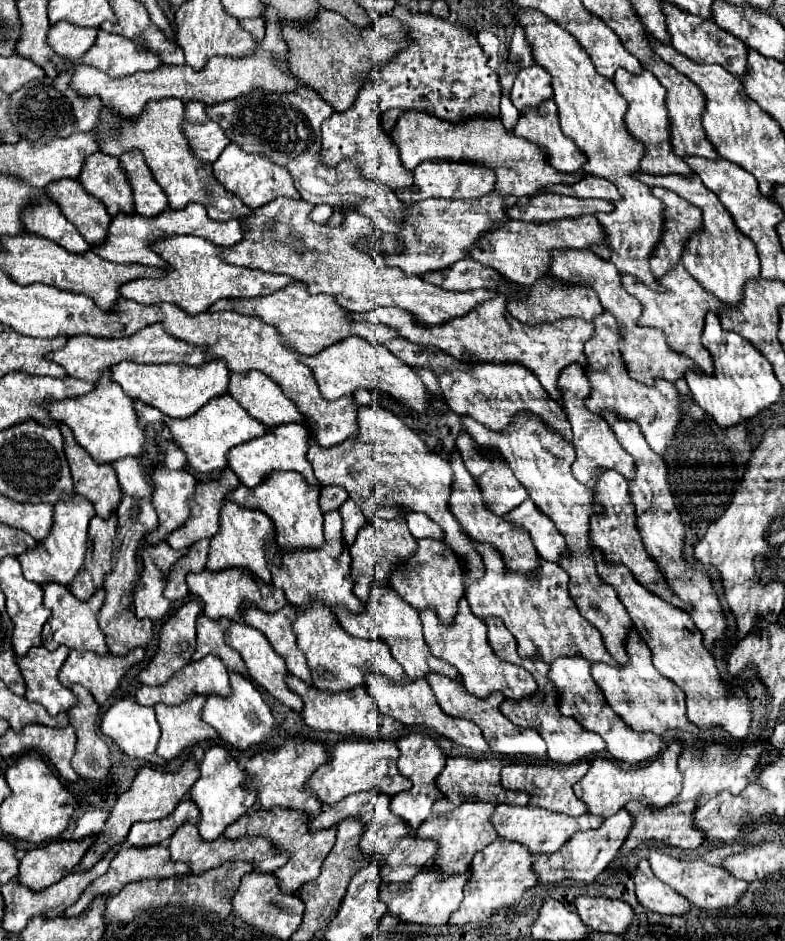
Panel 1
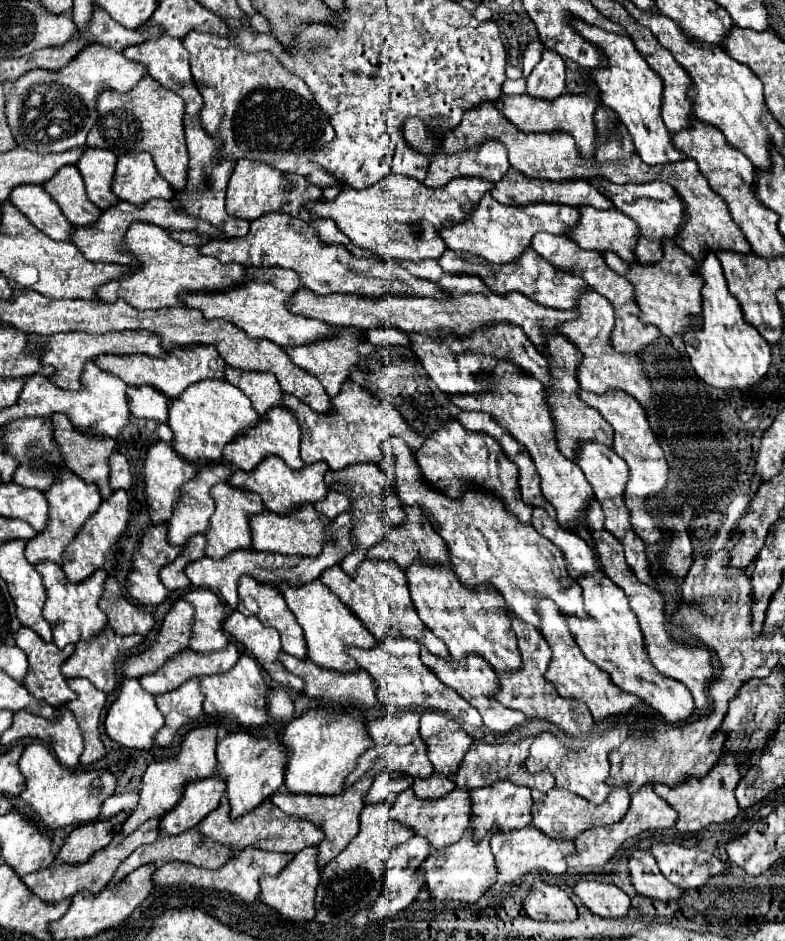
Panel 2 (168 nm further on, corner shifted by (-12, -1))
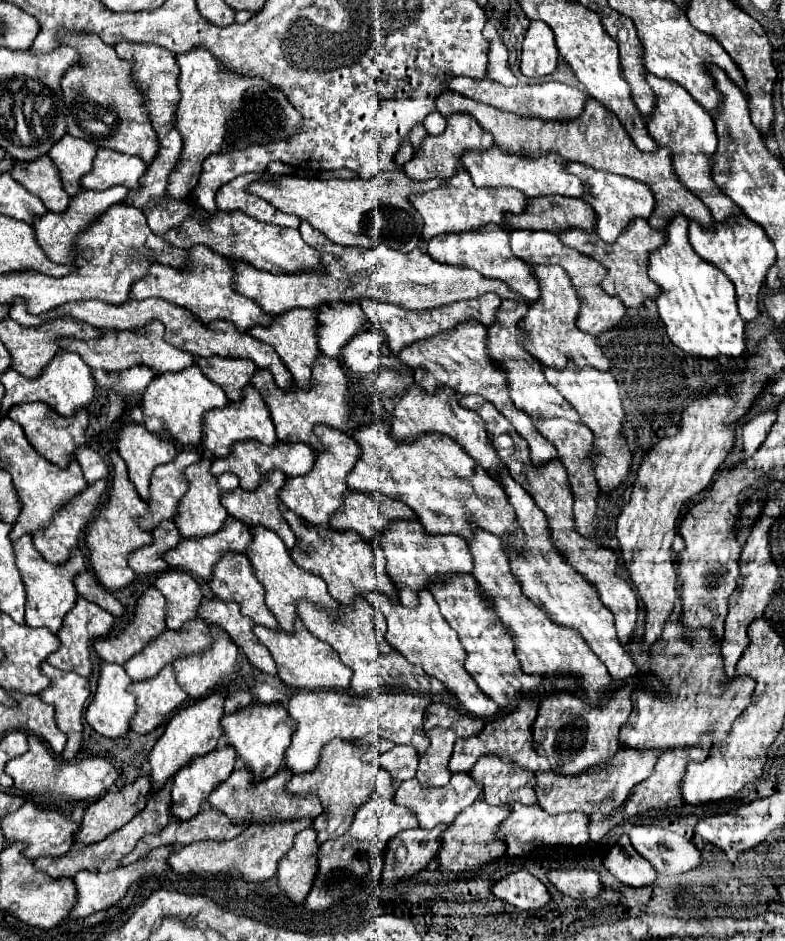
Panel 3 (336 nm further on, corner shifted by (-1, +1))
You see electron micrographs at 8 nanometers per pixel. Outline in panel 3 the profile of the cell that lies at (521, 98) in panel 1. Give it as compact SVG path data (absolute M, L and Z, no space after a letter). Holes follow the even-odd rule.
M532 21L524 43L520 71L526 77L544 77L554 73L558 65L558 49L554 43L554 33L544 21Z

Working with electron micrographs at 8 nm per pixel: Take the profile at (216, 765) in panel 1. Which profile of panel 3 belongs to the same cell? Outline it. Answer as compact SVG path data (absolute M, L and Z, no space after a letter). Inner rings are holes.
M252 703L250 707L238 713L224 715L220 725L222 725L222 735L226 737L226 745L234 747L236 751L236 765L248 769L254 777L252 779L254 783L264 781L280 771L282 757L290 747L290 733L294 731L290 729L290 719L286 717L286 709L280 703L276 705Z

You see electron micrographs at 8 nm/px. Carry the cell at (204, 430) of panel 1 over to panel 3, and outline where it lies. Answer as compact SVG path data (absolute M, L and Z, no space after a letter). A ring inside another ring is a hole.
M198 365L182 369L182 373L166 373L166 377L154 377L142 397L144 427L162 439L176 441L184 447L200 445L204 431L204 415L210 409L222 409L230 401L222 387L204 377Z

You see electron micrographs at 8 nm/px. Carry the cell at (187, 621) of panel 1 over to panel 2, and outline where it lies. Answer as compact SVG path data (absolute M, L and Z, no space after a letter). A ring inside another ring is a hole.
M179 599L167 611L163 625L157 633L157 639L151 647L139 655L127 657L123 661L123 673L127 677L143 677L145 673L155 673L167 659L177 655L181 649L189 647L191 639L191 621L193 621L193 607L187 601Z

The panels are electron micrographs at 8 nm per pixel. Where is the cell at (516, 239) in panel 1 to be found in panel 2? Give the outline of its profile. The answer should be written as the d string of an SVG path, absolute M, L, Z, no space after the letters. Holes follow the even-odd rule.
M483 195L481 203L477 203L477 207L473 209L473 215L469 215L465 223L443 229L441 239L445 239L447 249L455 253L471 253L487 259L489 263L511 263L517 261L525 249L529 249L535 233L547 231L565 235L571 227L575 227L577 219L577 209L559 203L529 203L525 207L517 207L497 203L491 195Z

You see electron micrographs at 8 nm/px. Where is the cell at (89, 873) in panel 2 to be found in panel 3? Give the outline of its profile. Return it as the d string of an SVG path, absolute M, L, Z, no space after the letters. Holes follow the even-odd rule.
M172 779L158 791L154 793L154 797L150 797L150 801L146 803L146 807L132 817L124 827L120 827L118 831L114 831L110 837L106 837L100 843L94 845L74 845L66 855L62 857L40 857L34 861L34 867L42 873L46 873L52 879L60 879L60 877L74 877L78 871L112 871L116 867L120 867L120 859L124 857L124 853L130 853L130 849L134 849L134 845L148 833L158 833L166 827L166 823L170 821L170 789L172 789Z

